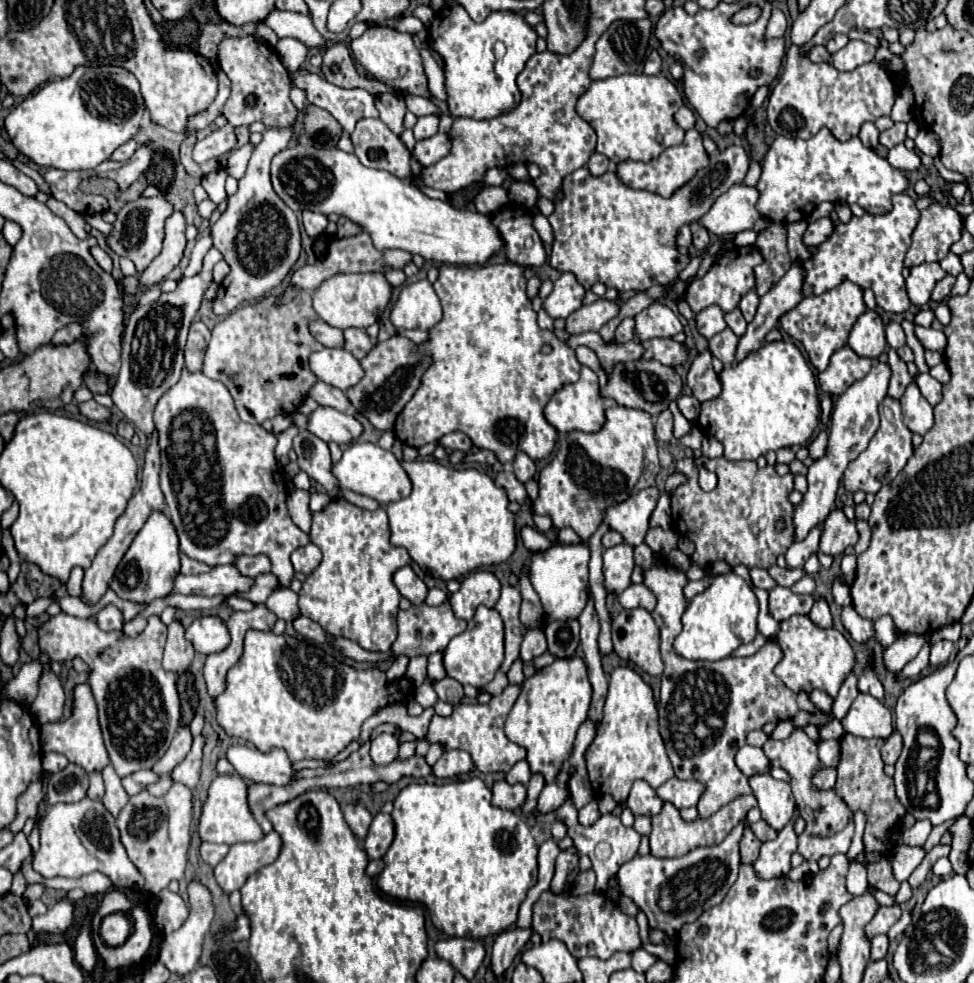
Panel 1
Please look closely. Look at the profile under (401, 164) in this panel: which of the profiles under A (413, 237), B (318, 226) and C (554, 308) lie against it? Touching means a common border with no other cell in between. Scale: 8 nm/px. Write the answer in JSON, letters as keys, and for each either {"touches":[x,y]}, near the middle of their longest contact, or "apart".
{"A":{"touches":[380,169]},"B":"apart","C":"apart"}

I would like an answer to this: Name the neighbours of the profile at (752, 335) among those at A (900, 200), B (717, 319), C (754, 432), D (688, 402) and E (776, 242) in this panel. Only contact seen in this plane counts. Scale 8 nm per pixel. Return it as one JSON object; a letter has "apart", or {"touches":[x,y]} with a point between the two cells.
{"A":{"touches":[803,280]},"B":"apart","C":{"touches":[748,353]},"D":"apart","E":{"touches":[776,281]}}

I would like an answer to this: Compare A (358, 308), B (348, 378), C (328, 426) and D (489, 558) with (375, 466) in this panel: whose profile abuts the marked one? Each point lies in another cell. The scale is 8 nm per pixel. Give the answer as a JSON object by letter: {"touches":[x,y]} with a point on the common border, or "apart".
{"A":"apart","B":"apart","C":{"touches":[350,442]},"D":{"touches":[407,477]}}

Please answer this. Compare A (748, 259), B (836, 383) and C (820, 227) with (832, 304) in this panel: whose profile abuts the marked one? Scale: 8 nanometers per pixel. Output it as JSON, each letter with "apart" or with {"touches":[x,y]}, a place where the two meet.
{"A":"apart","B":{"touches":[831,356]},"C":"apart"}

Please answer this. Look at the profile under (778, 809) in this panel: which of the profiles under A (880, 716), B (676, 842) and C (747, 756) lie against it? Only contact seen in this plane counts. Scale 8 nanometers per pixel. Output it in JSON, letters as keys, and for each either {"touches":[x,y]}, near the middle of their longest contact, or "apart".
{"A":"apart","B":{"touches":[755,798]},"C":{"touches":[757,773]}}

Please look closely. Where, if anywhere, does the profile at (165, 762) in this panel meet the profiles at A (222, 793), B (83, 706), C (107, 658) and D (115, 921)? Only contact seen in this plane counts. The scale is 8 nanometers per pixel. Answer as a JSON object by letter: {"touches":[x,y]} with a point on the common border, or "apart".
{"A":"apart","B":"apart","C":{"touches":[167,748]},"D":"apart"}

